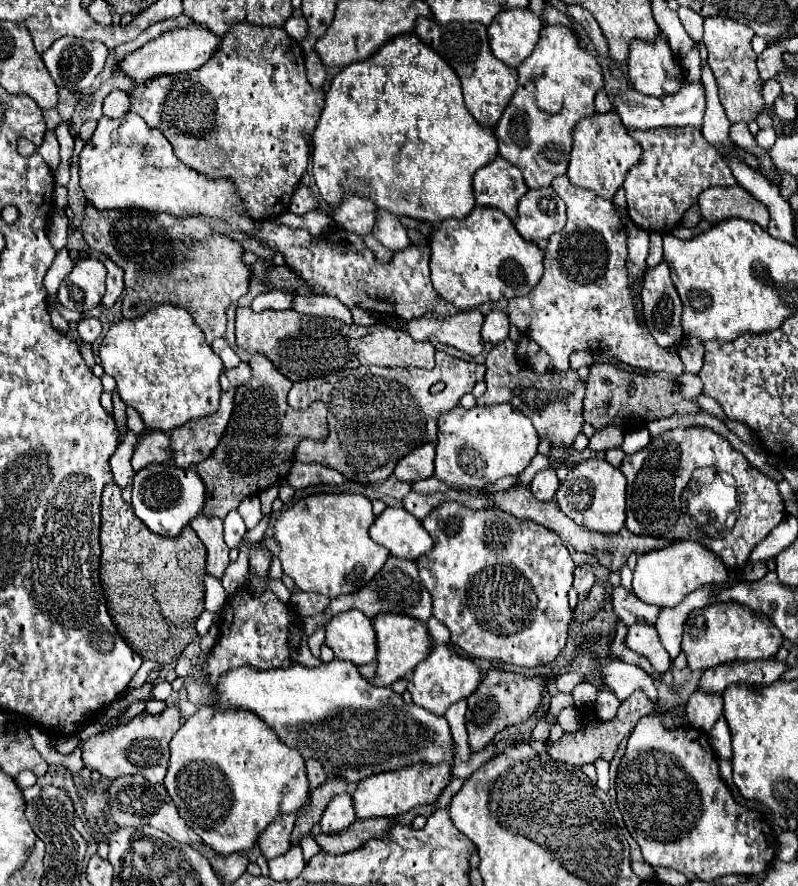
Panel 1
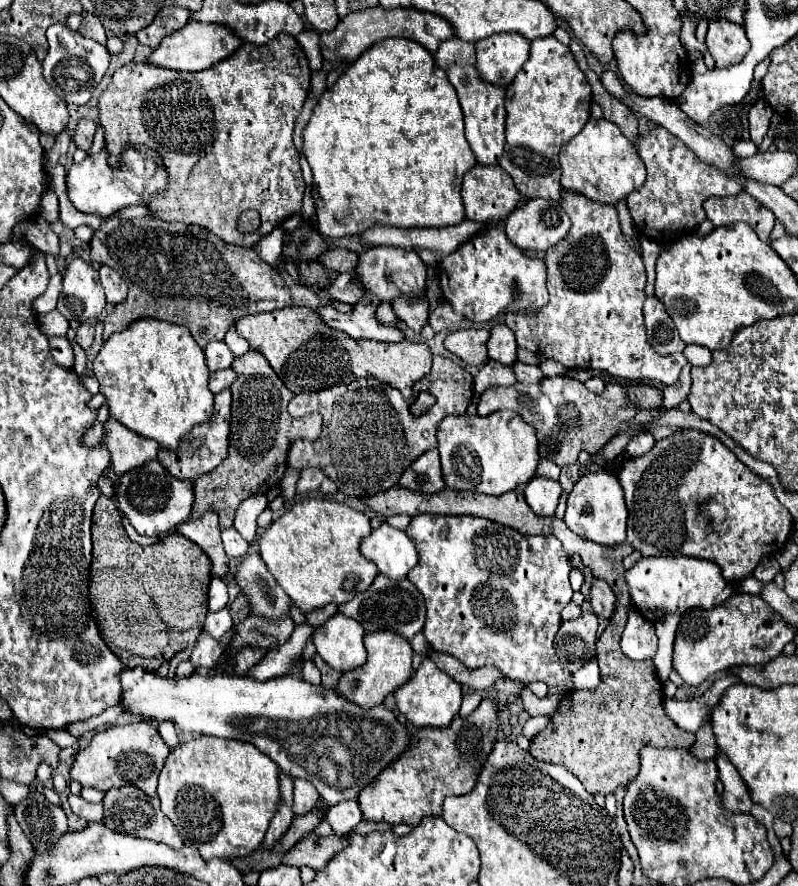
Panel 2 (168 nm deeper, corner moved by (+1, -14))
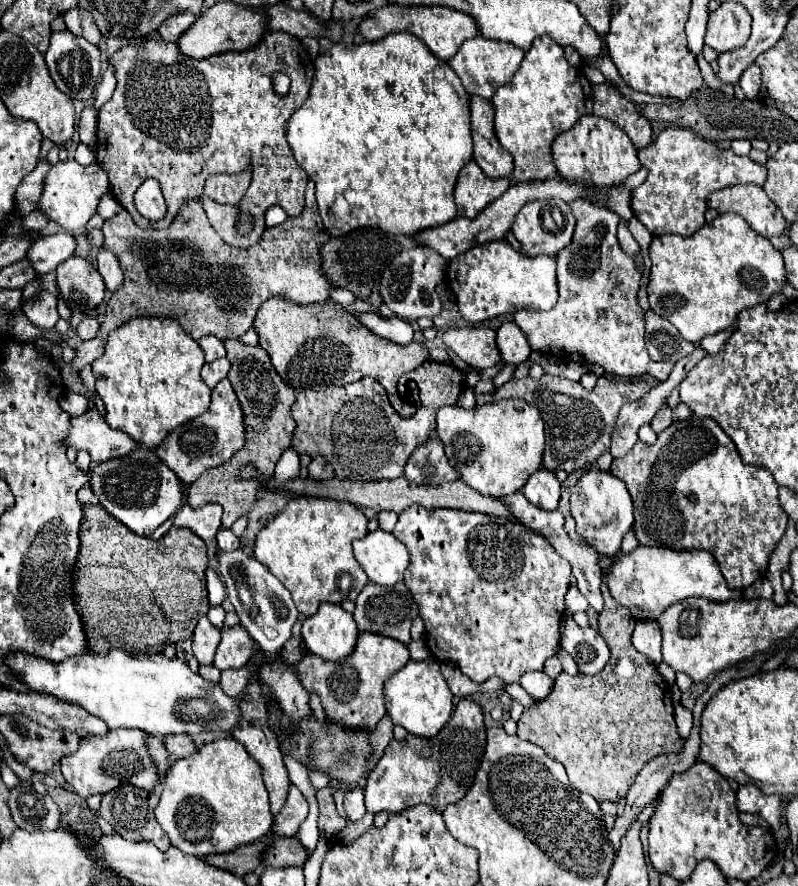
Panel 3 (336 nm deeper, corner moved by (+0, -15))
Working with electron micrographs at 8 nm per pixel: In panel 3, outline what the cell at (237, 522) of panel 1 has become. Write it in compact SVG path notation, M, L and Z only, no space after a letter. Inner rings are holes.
M220 530L220 532L218 532L218 548L224 550L224 552L238 550L238 548L240 548L240 538L236 538L236 536L232 534L232 530Z

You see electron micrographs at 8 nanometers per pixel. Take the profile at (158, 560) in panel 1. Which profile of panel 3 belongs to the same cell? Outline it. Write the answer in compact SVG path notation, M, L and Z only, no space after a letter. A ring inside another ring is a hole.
M82 506L82 522L80 522L80 550L78 550L78 558L76 558L76 568L73 570L73 578L74 572L82 572L82 568L114 568L114 572L134 572L134 576L146 576L146 580L150 580L150 592L154 592L154 608L158 608L158 620L166 620L166 632L170 632L170 644L176 644L176 642L180 642L180 640L188 640L188 638L192 638L192 632L194 632L194 624L198 622L198 616L206 616L206 612L208 612L208 608L210 608L210 604L206 602L206 578L204 578L204 570L206 570L206 566L208 566L208 556L206 556L206 546L204 546L204 542L192 532L192 530L186 530L186 528L170 528L160 540L152 540L152 538L142 538L142 536L138 536L138 534L134 534L134 532L130 532L124 524L118 524L118 520L114 520L108 512L102 512L102 508L100 506Z

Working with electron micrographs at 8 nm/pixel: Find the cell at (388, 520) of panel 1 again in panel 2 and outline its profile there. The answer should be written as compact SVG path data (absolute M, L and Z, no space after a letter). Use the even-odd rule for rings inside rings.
M387 523L361 541L361 553L389 579L405 579L419 563L419 553L405 531Z

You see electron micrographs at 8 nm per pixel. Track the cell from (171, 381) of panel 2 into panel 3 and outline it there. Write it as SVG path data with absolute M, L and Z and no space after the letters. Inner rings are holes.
M132 318L110 332L106 340L106 352L92 362L92 374L96 378L96 392L106 406L106 424L114 430L122 430L136 442L156 448L176 426L192 420L208 410L210 388L200 378L204 364L204 352L196 340L182 332L176 320L164 318Z

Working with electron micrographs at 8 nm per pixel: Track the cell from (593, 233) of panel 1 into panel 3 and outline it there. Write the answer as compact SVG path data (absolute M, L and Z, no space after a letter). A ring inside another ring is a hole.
M590 202L570 204L576 216L574 240L558 252L558 302L550 312L518 310L514 322L524 330L530 346L580 364L602 364L606 374L642 376L650 374L660 382L674 364L650 360L644 346L644 312L638 306L640 270L632 256L622 252L616 240L620 216Z

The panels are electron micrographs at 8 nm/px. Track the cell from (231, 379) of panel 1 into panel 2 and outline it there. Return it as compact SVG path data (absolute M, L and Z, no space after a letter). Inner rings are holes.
M229 369L229 371L217 371L217 373L211 373L211 379L209 379L209 389L217 395L221 393L223 389L229 389L233 385L233 381L237 379L235 371Z

